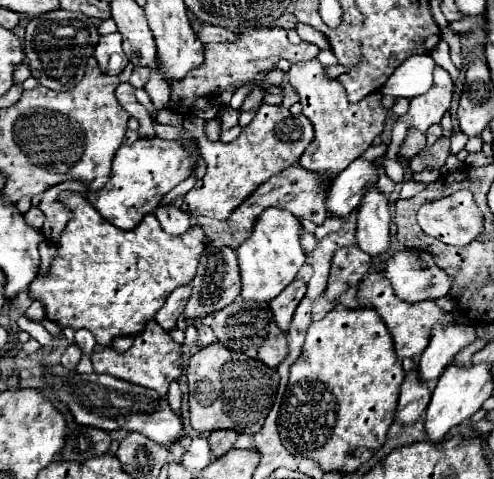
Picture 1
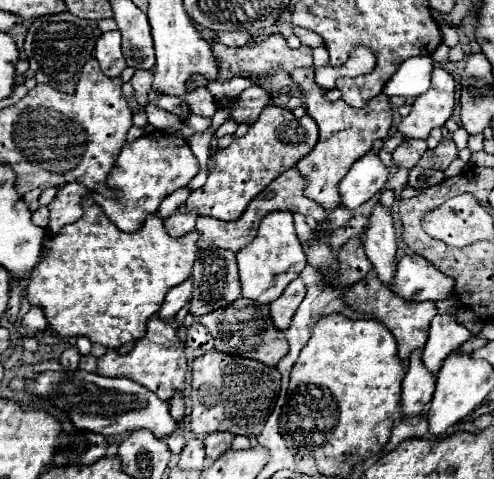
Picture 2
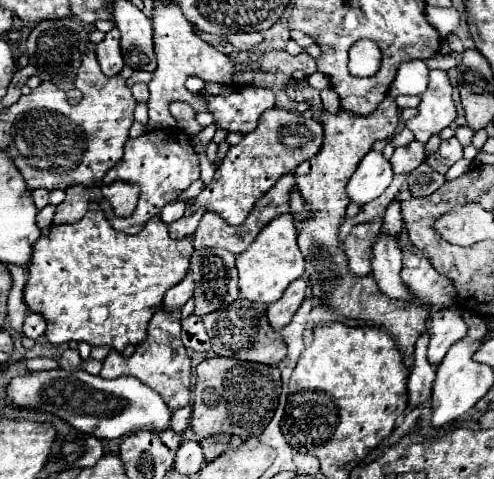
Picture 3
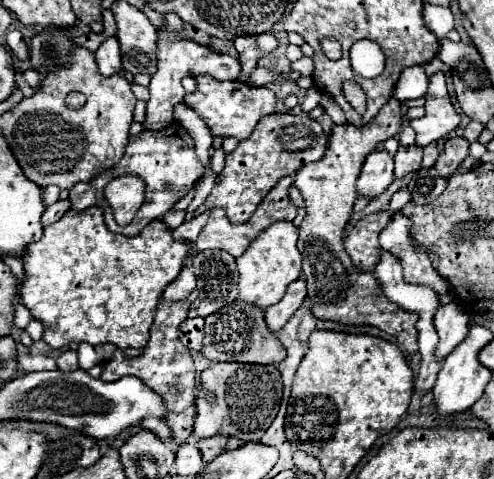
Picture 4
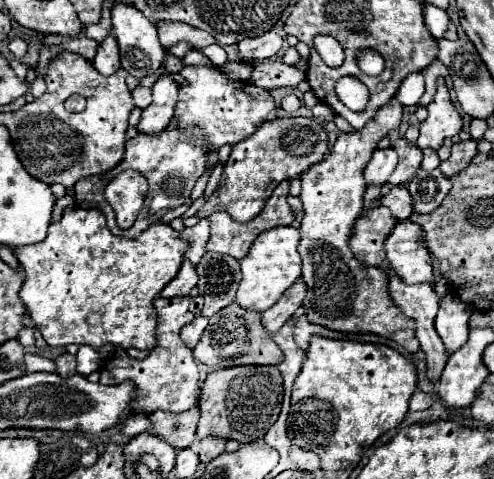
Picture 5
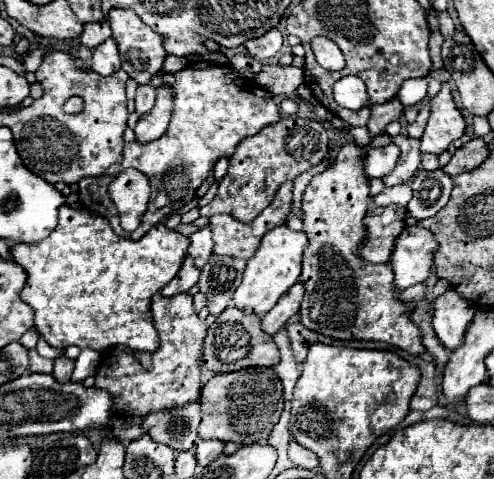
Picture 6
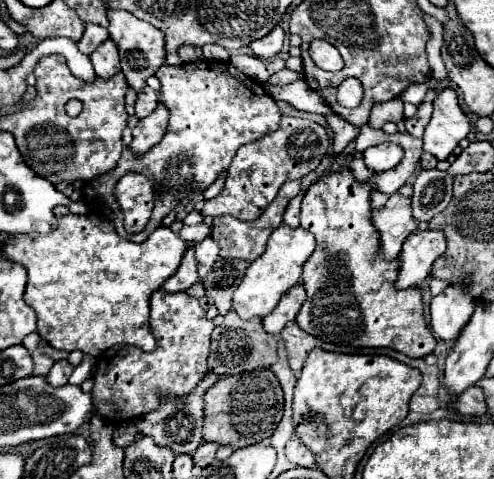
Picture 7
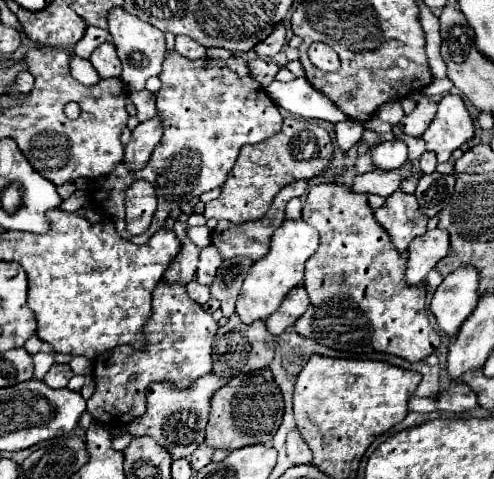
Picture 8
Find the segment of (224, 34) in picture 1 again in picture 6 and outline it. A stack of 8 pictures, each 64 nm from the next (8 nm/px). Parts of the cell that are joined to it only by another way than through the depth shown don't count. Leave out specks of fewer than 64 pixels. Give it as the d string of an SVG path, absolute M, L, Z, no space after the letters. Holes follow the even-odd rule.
M272 28L268 34L254 38L254 40L248 40L248 44L244 44L244 46L252 58L266 62L280 52L282 44L284 44L284 36L280 34L278 28Z

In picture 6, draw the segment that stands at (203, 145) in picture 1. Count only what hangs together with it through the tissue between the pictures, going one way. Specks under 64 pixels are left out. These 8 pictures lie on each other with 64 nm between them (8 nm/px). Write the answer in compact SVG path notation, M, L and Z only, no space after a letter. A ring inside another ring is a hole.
M286 116L280 122L260 130L256 136L242 140L230 158L228 174L218 186L216 198L200 208L202 216L230 214L240 222L252 222L274 198L280 184L294 180L298 174L320 164L328 152L328 134L318 120Z

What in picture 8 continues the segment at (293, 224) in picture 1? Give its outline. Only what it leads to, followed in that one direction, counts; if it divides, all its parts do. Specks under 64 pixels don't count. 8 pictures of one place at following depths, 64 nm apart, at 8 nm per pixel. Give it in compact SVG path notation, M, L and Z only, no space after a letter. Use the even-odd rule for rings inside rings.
M302 218L284 220L282 226L274 232L270 252L252 264L242 290L236 302L236 314L244 320L244 324L252 324L254 320L266 320L272 312L276 312L284 300L284 296L302 282L306 260L318 250L320 236L316 228L306 224Z

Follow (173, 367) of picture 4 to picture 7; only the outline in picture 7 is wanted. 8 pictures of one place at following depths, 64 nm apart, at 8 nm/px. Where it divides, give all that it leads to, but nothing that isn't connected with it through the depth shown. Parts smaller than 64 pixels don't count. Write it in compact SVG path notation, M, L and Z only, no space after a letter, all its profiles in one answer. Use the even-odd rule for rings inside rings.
M158 288L150 300L150 328L156 338L154 352L142 352L138 348L112 348L104 356L96 360L94 370L94 390L92 402L98 416L102 416L110 424L120 424L124 420L140 418L152 408L158 408L158 394L166 396L186 396L208 372L208 354L210 354L210 334L214 330L214 322L206 318L206 312L200 308L200 302L186 292L166 292Z

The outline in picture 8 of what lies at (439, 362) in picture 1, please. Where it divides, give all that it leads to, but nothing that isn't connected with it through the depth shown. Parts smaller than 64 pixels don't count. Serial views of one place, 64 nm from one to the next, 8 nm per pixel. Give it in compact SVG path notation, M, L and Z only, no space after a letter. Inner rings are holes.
M458 268L438 286L432 298L432 312L438 320L440 330L454 336L462 322L470 316L478 302L478 280L476 268Z

